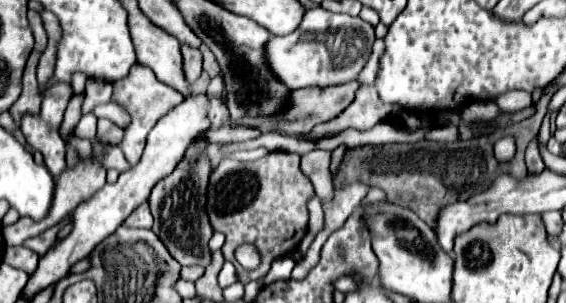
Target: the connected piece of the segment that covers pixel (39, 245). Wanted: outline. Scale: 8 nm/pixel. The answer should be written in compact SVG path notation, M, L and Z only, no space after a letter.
M63 220L63 222L59 222L59 224L51 226L51 228L47 228L43 234L39 234L39 236L35 236L35 238L25 240L25 242L23 242L23 246L25 246L25 248L31 248L31 250L35 250L37 254L45 254L45 252L51 248L51 244L55 242L57 232L63 228L63 224L65 224L65 222L67 222L67 220Z

